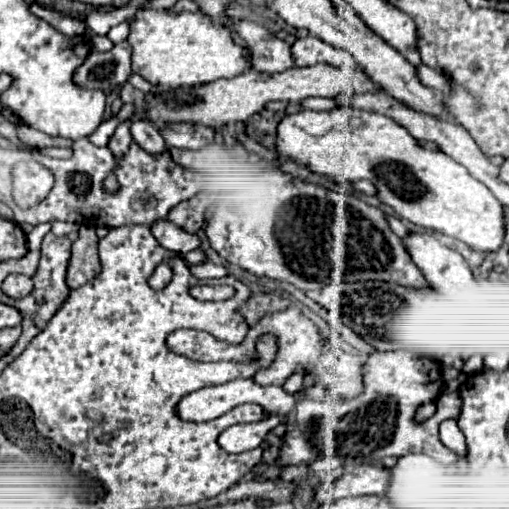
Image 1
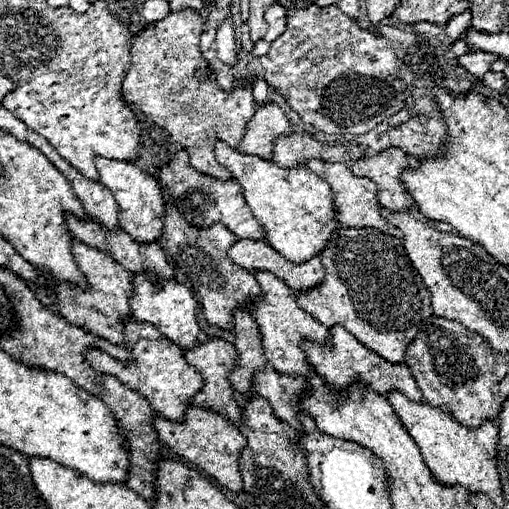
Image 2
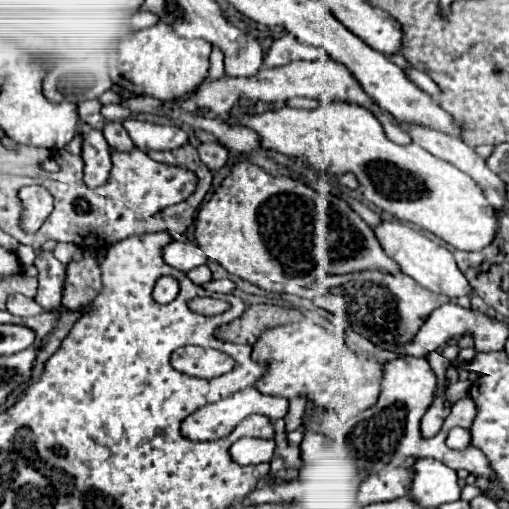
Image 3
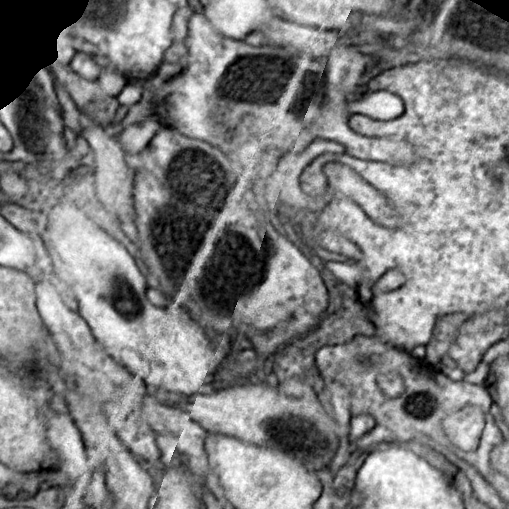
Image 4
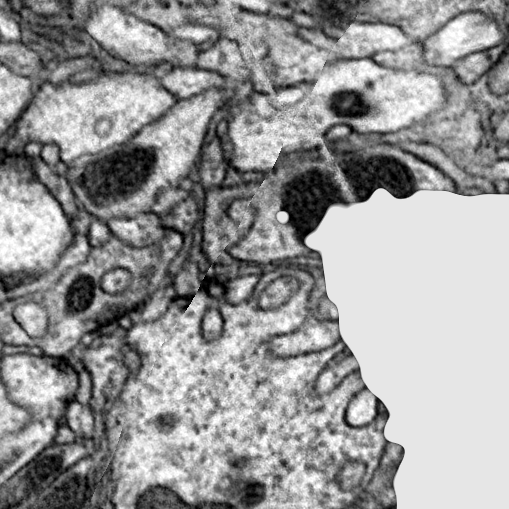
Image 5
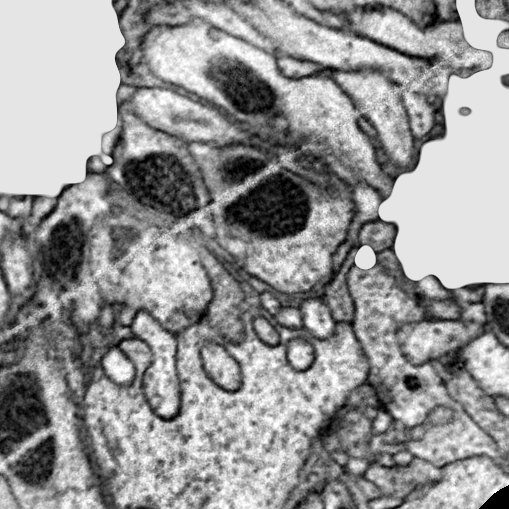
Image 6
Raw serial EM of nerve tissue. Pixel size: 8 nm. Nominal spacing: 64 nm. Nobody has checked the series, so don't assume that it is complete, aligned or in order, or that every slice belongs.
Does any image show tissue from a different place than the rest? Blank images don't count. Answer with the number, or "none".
2

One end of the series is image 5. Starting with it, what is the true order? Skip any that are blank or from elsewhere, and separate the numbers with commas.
5, 4, 1, 3, 6

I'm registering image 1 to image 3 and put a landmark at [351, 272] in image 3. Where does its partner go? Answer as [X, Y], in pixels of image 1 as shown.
[367, 275]

